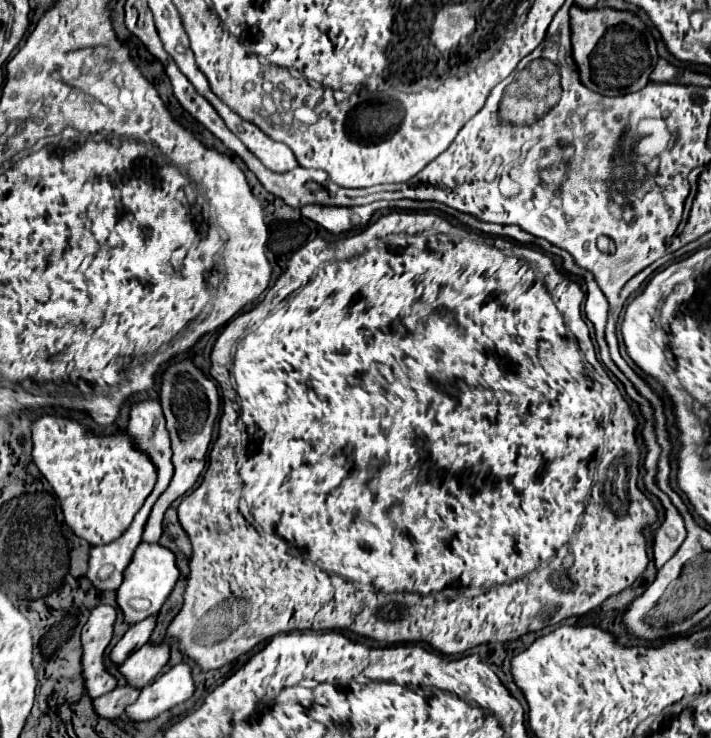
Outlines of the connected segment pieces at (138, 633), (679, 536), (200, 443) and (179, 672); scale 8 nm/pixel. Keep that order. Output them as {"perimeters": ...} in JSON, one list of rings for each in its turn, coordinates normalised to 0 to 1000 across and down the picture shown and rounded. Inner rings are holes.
{"perimeters":[[[[221,832],[218,835],[210,835],[193,846],[187,846],[176,862],[165,870],[165,875],[156,881],[156,897],[162,900],[170,900],[181,892],[184,883],[190,883],[193,878],[198,878],[204,870],[210,870],[215,854],[221,848]]],[[[918,650],[918,656],[913,656],[910,664],[918,667],[935,688],[935,705],[927,713],[927,718],[921,721],[921,737],[918,737],[921,767],[930,770],[961,737],[961,732],[963,732],[963,707],[961,707],[955,691],[944,683],[941,672],[924,659],[924,650]]],[[[269,485],[260,488],[246,488],[235,496],[235,501],[226,509],[226,528],[224,528],[224,542],[229,550],[229,561],[238,577],[238,588],[243,596],[243,629],[249,634],[241,661],[221,678],[215,686],[210,710],[204,710],[201,732],[204,734],[221,734],[229,724],[229,699],[235,688],[255,675],[263,664],[274,659],[280,650],[286,634],[288,634],[288,615],[294,610],[297,593],[300,593],[300,580],[302,569],[308,564],[308,534],[305,523],[286,507],[283,499],[271,493]]],[[[249,900],[238,911],[226,913],[215,927],[198,935],[190,954],[176,962],[176,970],[190,978],[221,973],[243,957],[266,949],[274,940],[271,908],[266,900]]]]}

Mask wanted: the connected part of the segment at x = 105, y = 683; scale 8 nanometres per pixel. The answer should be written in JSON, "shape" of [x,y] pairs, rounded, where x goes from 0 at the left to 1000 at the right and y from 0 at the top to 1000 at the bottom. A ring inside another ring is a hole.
{"shape":[[[142,818],[128,827],[128,835],[114,856],[120,930],[122,940],[131,946],[156,938],[165,930],[165,919],[150,911],[150,892],[148,892],[148,878],[159,864],[162,840],[165,827],[153,818]]]}

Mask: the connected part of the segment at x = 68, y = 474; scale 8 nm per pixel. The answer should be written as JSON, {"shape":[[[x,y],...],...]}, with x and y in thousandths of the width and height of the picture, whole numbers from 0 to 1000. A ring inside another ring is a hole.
{"shape":[[[60,561],[44,575],[44,596],[46,596],[46,626],[83,672],[91,707],[103,715],[103,721],[111,729],[122,732],[131,740],[142,740],[167,729],[181,715],[193,691],[198,691],[198,683],[204,683],[207,672],[218,661],[221,653],[218,629],[212,626],[207,612],[198,612],[193,607],[190,596],[176,583],[145,591],[134,588],[125,577],[120,577],[111,569]]]}

